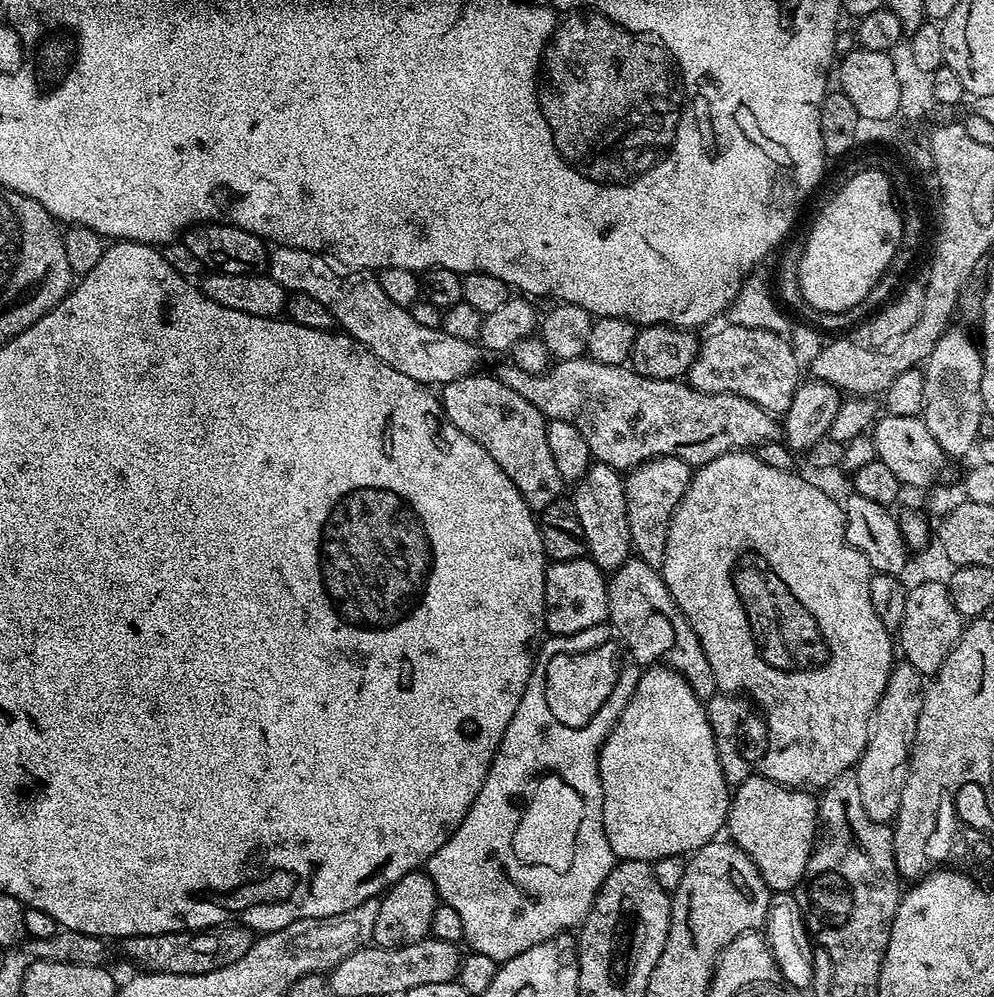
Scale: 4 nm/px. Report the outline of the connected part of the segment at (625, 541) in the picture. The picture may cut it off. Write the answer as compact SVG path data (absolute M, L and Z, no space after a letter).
M596 462L575 485L576 496L571 497L572 504L578 510L578 522L582 522L587 559L593 560L605 574L619 570L633 555L630 522L626 522L624 482L625 477L617 469Z

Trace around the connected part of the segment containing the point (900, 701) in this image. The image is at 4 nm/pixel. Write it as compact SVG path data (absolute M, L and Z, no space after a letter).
M897 663L886 682L882 698L872 711L868 741L854 769L860 804L865 812L863 815L878 824L895 821L896 811L900 809L902 786L906 786L908 759L912 757L912 743L918 730L918 714L923 701L920 672L909 664Z

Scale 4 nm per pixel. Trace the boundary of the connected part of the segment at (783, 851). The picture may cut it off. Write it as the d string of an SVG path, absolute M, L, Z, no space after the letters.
M753 774L746 782L735 785L734 795L728 806L726 832L731 843L736 844L758 866L766 886L773 892L792 892L801 887L812 850L816 846L818 831L818 816L816 820L816 800L811 791L799 788L788 788L784 784L776 784L766 777Z

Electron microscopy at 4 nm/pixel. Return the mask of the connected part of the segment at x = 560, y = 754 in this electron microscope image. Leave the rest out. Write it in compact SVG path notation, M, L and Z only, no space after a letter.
M601 626L582 630L573 636L552 636L541 643L540 650L536 653L536 664L530 674L530 682L522 694L522 702L518 702L518 710L514 710L514 718L510 718L510 726L506 726L506 734L498 746L490 770L486 774L486 782L482 782L482 790L478 790L478 798L474 798L474 802L470 806L466 818L458 826L458 830L454 830L451 838L427 862L426 871L436 884L439 899L443 903L454 906L454 910L458 910L458 918L462 918L464 940L466 944L469 944L467 947L478 954L486 954L486 958L494 958L498 962L509 960L530 950L530 946L538 946L549 940L551 936L559 936L565 930L572 930L583 924L592 908L592 903L600 893L602 882L606 882L610 870L617 863L618 858L612 852L611 846L608 845L602 818L600 747L604 744L604 739L612 732L612 727L616 724L616 718L620 715L624 704L610 702L608 708L604 708L604 714L601 714L599 718L593 718L592 724L586 725L584 732L568 732L568 728L560 728L560 724L556 724L556 720L552 720L552 711L548 709L548 704L544 704L544 680L548 680L548 676L544 676L544 668L552 668L552 652L588 652L588 648L596 648L596 644L602 643L609 634L609 629Z

